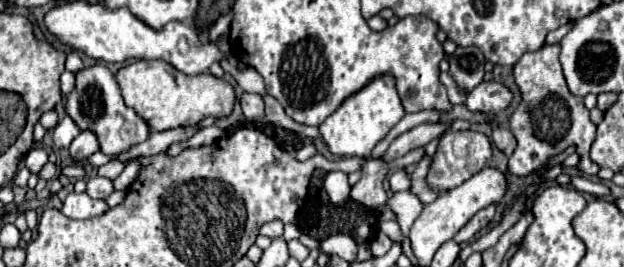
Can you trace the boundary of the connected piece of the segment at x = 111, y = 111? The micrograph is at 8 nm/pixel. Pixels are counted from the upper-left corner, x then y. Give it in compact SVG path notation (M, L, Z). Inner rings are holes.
M94 64L74 72L74 90L66 94L66 114L76 122L80 130L96 132L100 140L100 150L108 156L116 156L128 152L132 146L144 142L148 138L148 124L124 104L120 88L116 84L114 74L104 64Z

